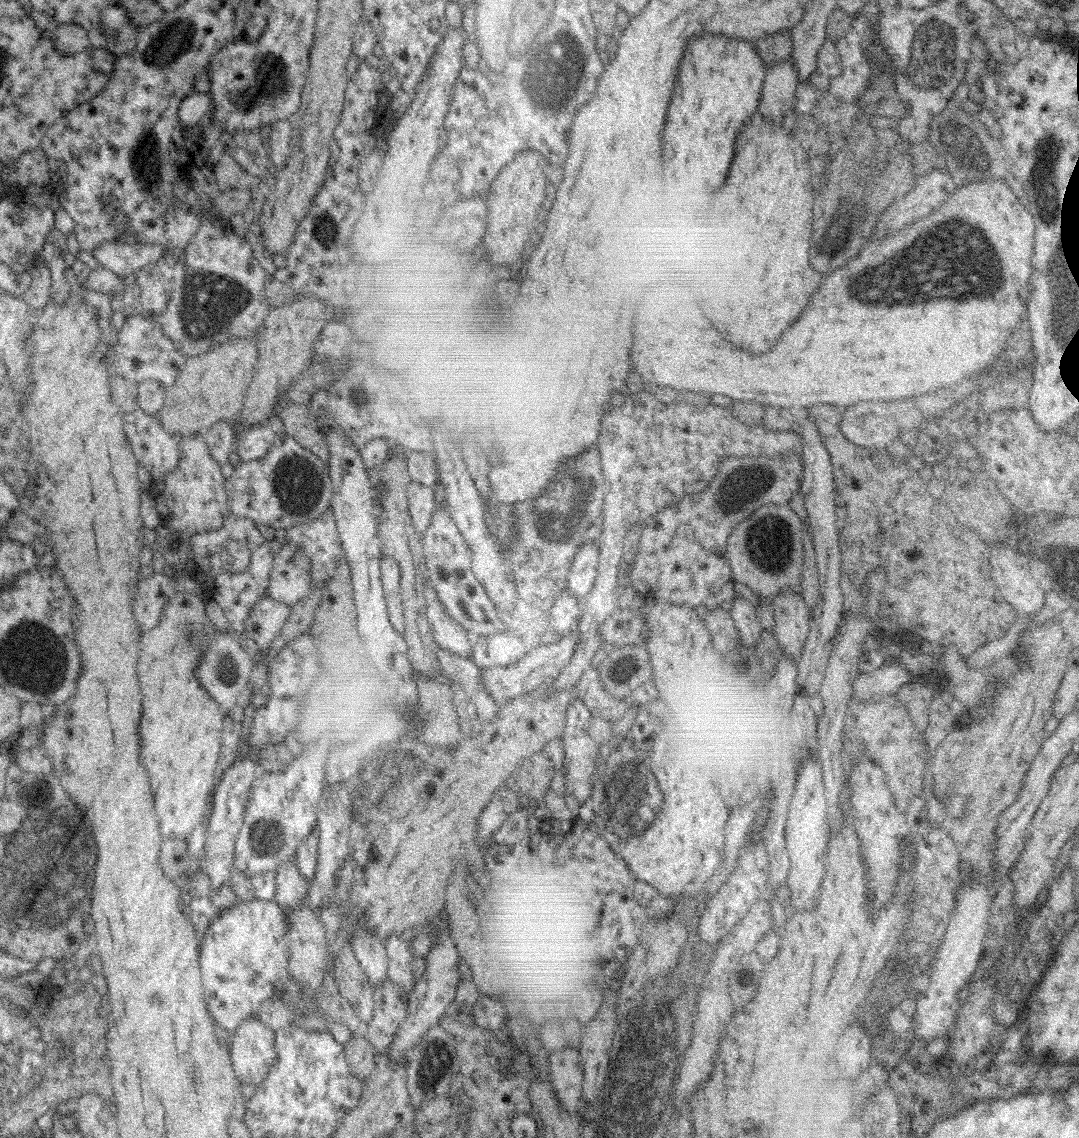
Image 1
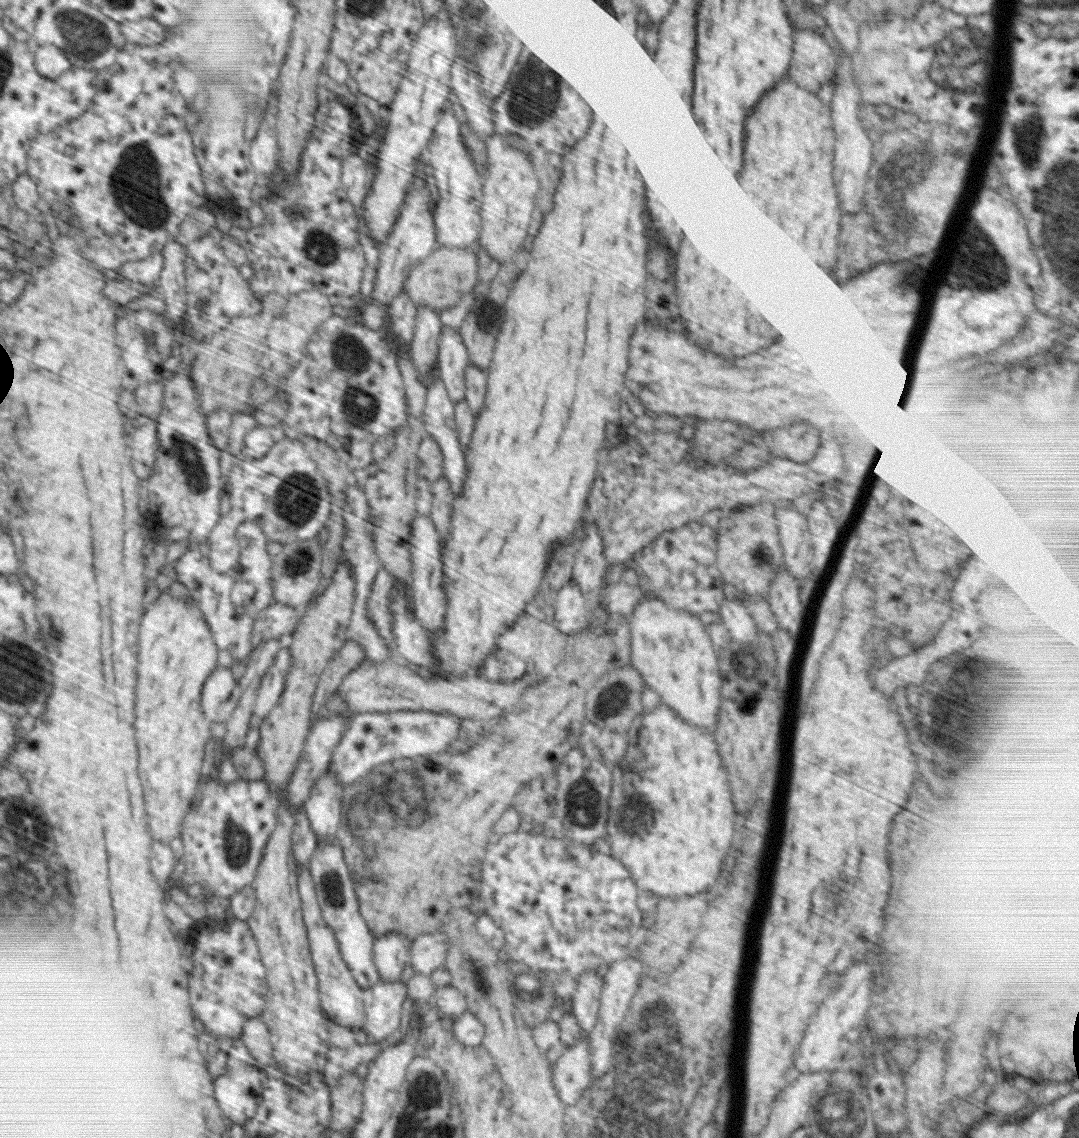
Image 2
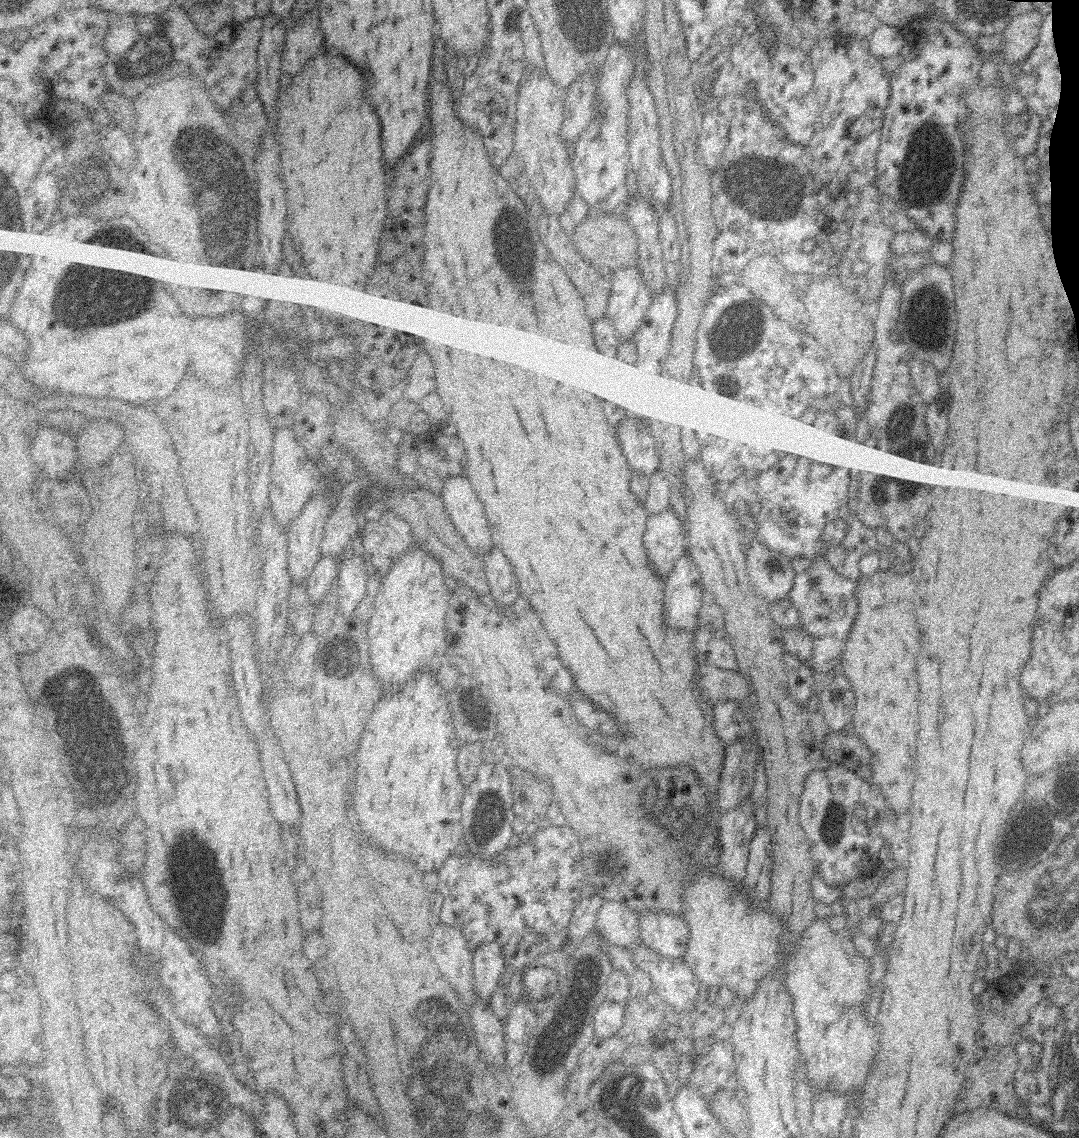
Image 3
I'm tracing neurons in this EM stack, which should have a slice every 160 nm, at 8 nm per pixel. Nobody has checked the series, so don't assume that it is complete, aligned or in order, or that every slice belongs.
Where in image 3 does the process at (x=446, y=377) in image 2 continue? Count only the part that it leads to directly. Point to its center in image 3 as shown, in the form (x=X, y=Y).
(x=630, y=298)

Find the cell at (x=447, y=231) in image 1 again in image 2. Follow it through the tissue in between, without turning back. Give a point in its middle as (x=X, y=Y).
(x=457, y=219)

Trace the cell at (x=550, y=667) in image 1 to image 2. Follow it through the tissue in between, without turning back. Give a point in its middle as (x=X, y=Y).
(x=373, y=688)

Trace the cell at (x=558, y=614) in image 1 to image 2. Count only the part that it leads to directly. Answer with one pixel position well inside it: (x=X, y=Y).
(x=570, y=616)

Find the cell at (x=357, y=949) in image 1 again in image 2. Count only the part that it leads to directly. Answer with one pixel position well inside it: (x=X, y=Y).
(x=339, y=903)

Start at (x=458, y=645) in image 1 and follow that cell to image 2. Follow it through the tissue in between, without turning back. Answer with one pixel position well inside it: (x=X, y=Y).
(x=426, y=567)

